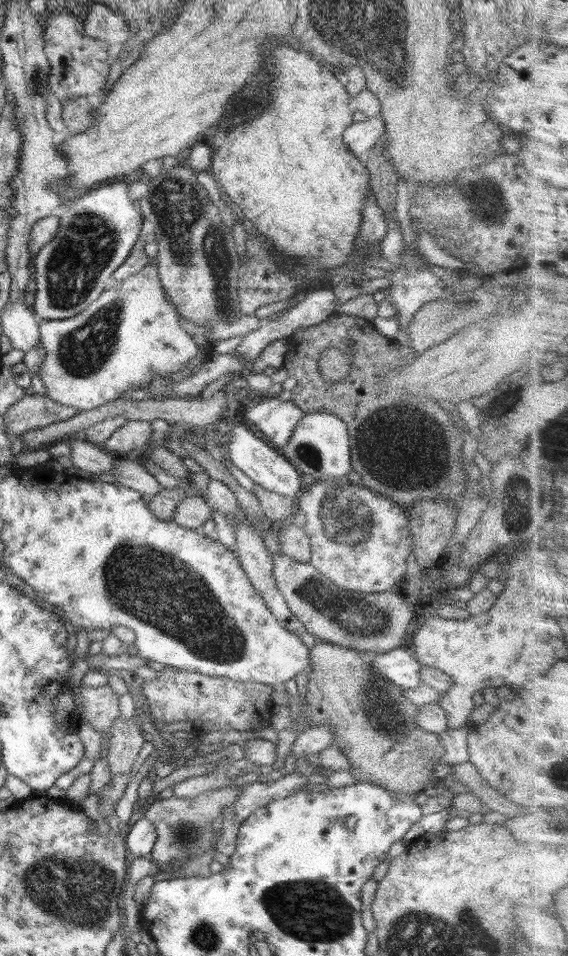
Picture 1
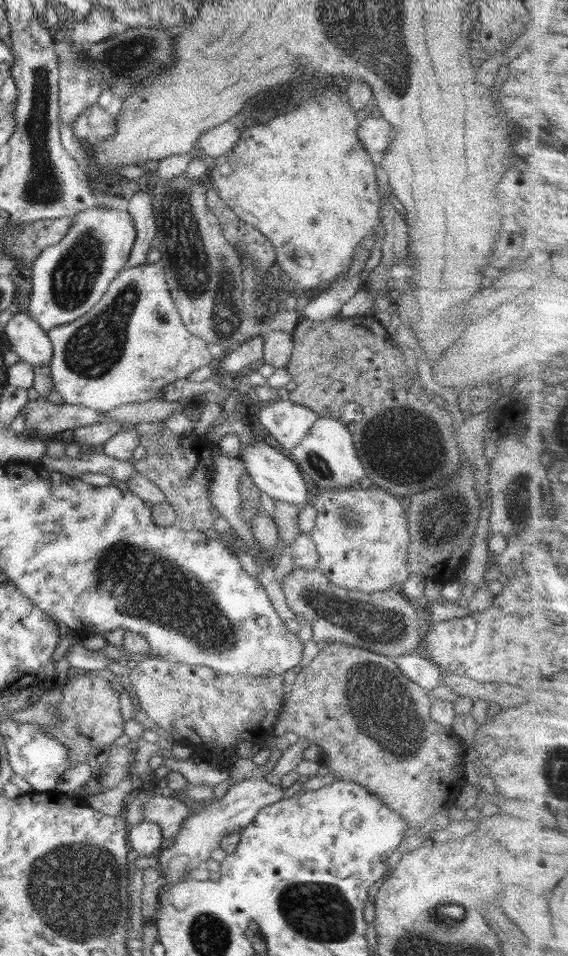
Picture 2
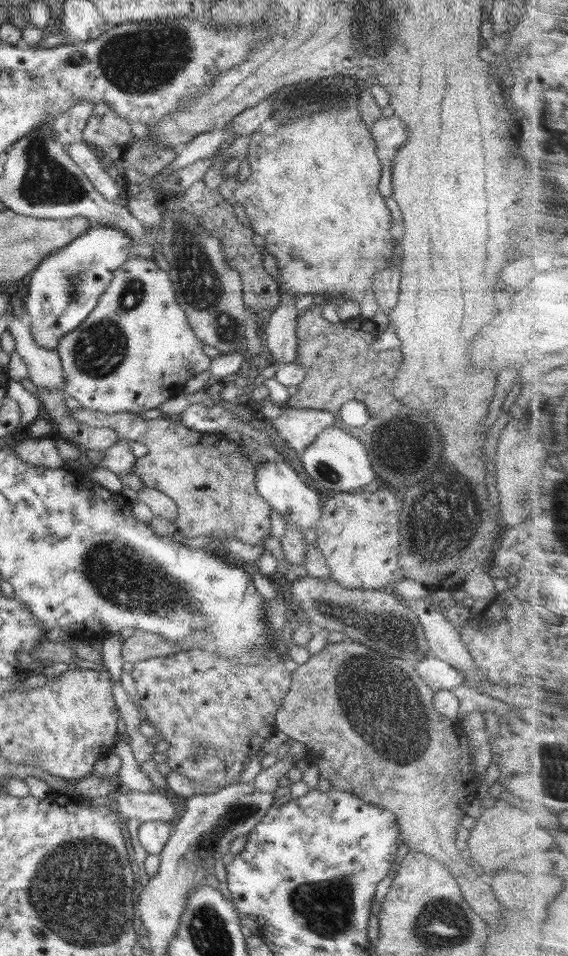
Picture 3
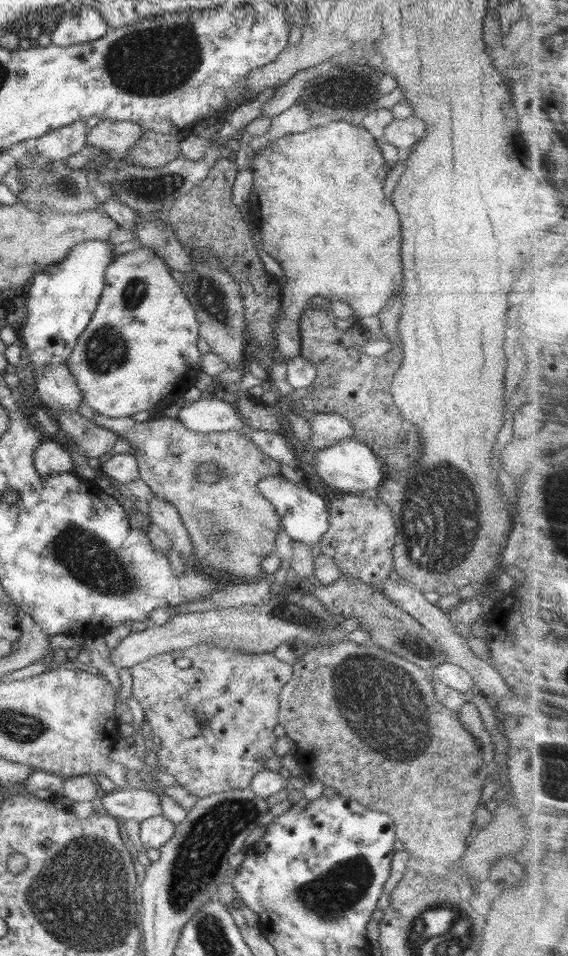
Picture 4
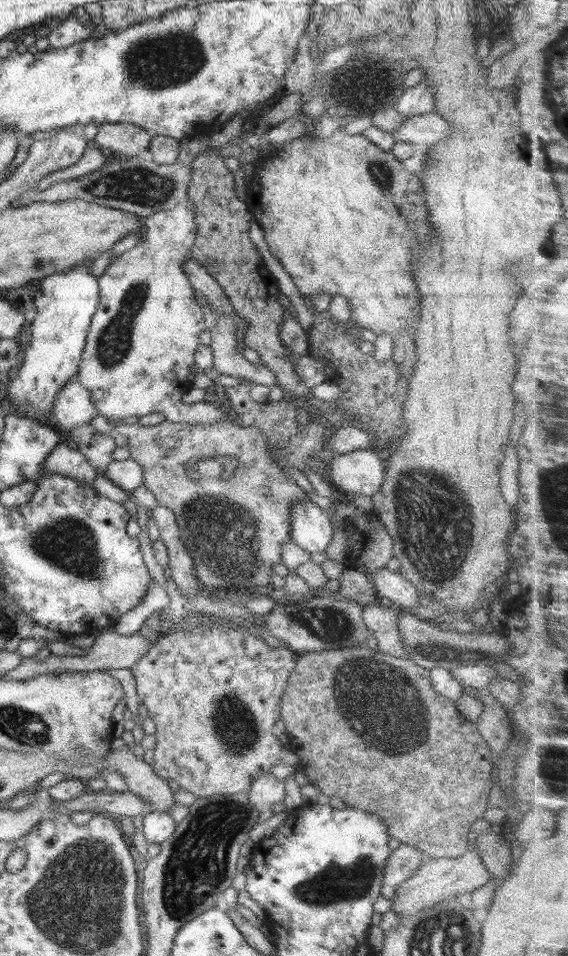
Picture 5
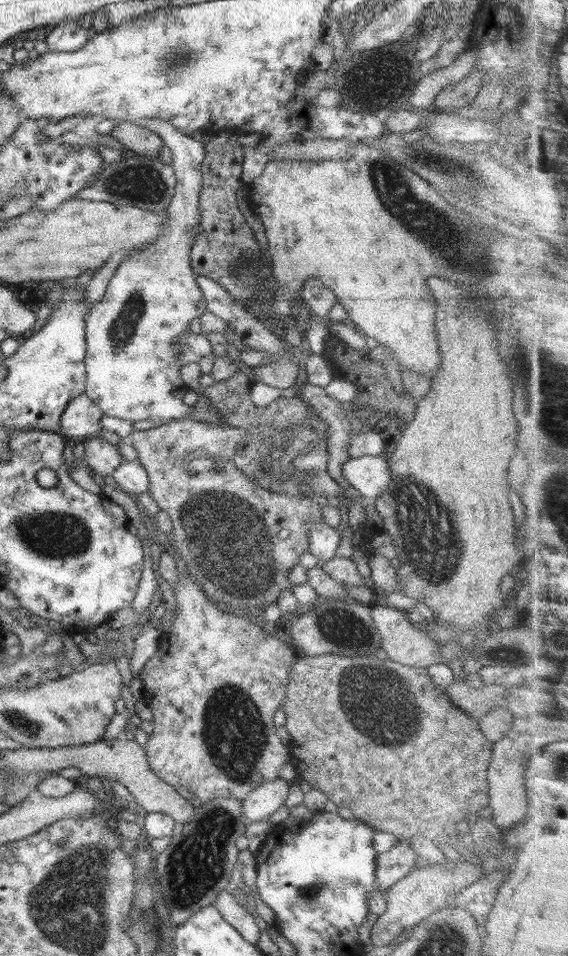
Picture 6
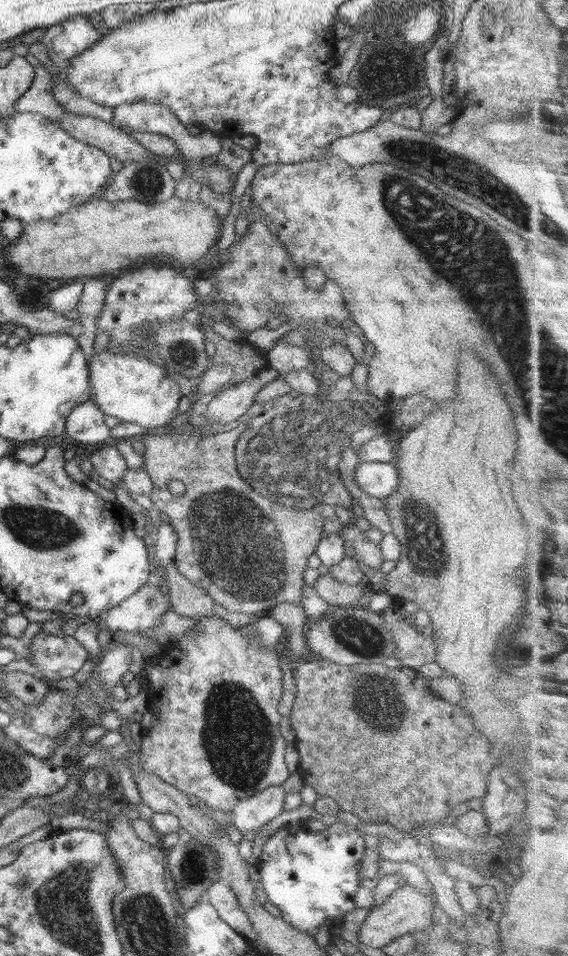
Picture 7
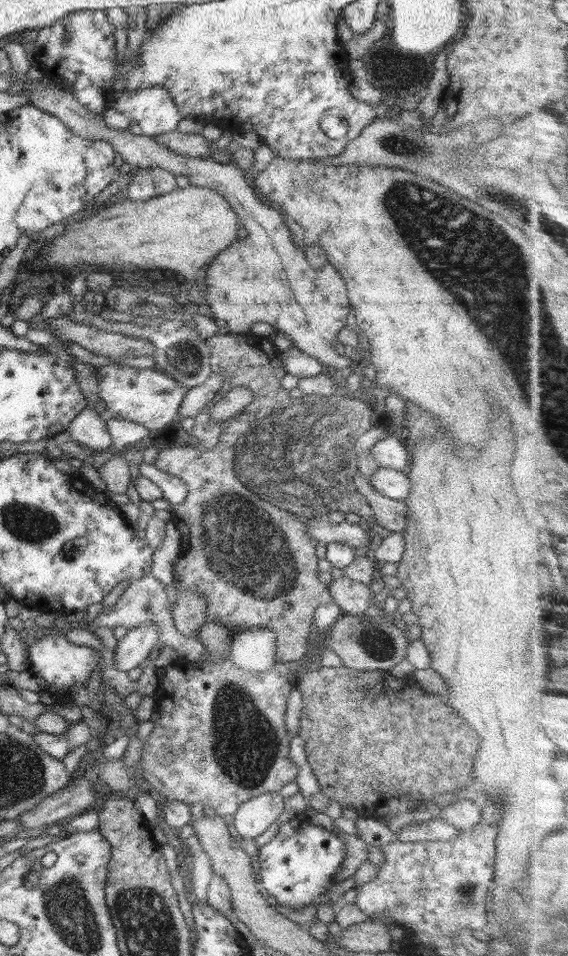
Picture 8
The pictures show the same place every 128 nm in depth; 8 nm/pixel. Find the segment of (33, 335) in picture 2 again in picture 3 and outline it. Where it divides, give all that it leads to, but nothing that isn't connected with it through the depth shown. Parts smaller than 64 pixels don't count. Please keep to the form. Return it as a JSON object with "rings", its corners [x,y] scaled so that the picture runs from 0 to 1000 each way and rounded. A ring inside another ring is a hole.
{"rings":[[[14,333],[12,346],[25,353],[26,367],[46,380],[53,399],[67,408],[113,408],[107,374],[97,366],[63,360],[49,336]]]}

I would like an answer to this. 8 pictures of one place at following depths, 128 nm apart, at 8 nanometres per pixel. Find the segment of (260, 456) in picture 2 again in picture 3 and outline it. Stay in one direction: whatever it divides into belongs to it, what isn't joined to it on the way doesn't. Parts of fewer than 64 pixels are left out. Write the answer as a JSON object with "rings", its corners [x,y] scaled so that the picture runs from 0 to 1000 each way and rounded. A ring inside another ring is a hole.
{"rings":[[[493,481],[458,484],[449,492],[449,507],[458,519],[493,537],[502,546],[514,545],[532,556],[540,552],[555,554],[569,525],[562,516],[539,508],[505,483]]]}

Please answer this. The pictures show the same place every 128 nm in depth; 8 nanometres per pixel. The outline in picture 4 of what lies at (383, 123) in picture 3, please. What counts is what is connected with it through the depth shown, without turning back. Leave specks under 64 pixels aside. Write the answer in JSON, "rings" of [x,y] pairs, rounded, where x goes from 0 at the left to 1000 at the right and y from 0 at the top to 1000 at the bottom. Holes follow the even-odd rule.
{"rings":[[[725,121],[711,126],[694,124],[665,139],[664,144],[683,149],[683,152],[706,159],[715,159],[732,153],[743,142],[750,142],[750,129]]]}

